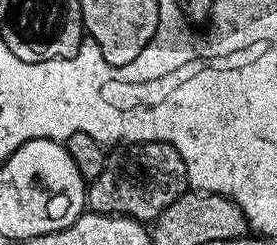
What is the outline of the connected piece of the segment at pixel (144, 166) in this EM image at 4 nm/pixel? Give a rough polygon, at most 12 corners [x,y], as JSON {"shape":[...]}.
{"shape":[[164,142],[120,144],[86,206],[151,224],[189,189]]}

